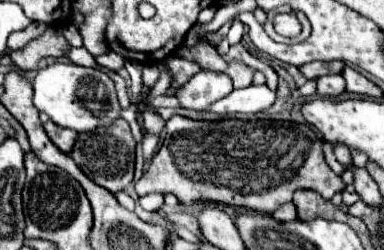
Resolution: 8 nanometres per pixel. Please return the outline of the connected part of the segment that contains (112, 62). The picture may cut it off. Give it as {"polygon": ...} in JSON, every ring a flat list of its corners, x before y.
{"polygon":[[116,54,96,56,96,62,98,62,100,66,106,66,106,68,110,68,110,70,118,70,118,68,122,68,122,66,124,66,124,60,122,60,122,58,118,58]]}

